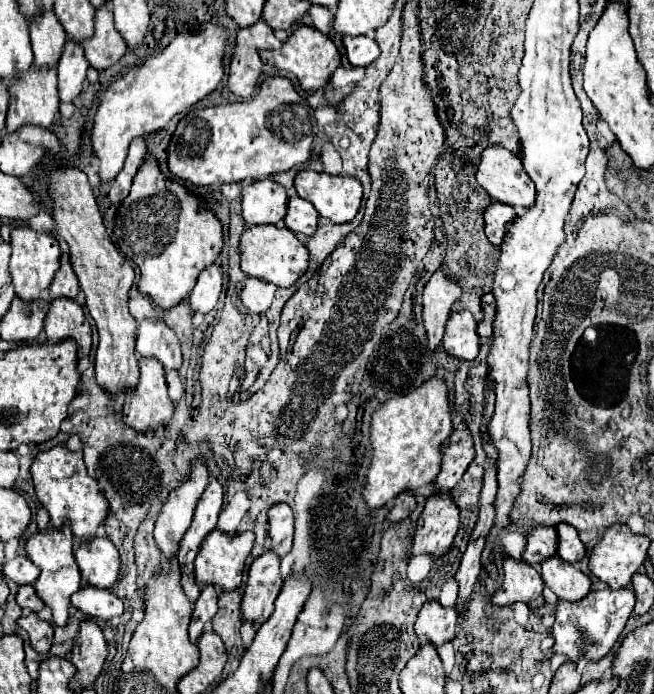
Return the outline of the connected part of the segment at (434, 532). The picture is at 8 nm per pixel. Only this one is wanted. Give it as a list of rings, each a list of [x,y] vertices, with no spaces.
[[[437,492],[431,494],[417,520],[411,554],[417,556],[429,552],[433,556],[443,556],[449,550],[457,530],[459,530],[459,506],[449,496]]]

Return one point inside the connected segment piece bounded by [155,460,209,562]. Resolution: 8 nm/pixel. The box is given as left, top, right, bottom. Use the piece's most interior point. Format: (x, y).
(175, 518)

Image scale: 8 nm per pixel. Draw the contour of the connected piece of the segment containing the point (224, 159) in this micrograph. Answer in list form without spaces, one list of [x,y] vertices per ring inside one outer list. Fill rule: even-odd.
[[[275,76],[267,78],[259,92],[245,102],[211,106],[203,110],[191,110],[179,124],[171,138],[169,146],[169,170],[181,180],[189,180],[195,186],[227,184],[241,182],[245,178],[261,180],[275,172],[291,170],[299,164],[305,164],[311,158],[311,146],[317,136],[317,118],[315,110],[305,102],[305,98],[295,90],[289,78]]]

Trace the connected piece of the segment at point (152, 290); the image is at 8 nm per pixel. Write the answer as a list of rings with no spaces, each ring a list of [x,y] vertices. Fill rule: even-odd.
[[[147,158],[139,168],[129,196],[117,208],[113,232],[121,254],[139,266],[139,292],[151,296],[159,308],[171,308],[189,294],[193,312],[207,314],[217,306],[223,290],[223,268],[213,260],[223,248],[223,226],[215,212],[205,210],[201,200],[183,184],[163,176],[157,158]]]

